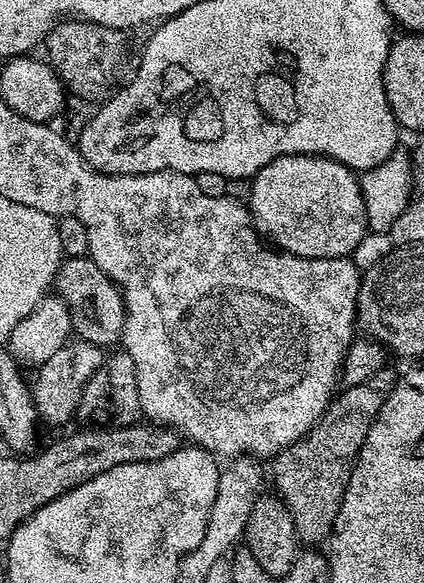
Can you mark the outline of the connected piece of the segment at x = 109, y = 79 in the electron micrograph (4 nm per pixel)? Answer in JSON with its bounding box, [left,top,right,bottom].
[43,19,128,102]

